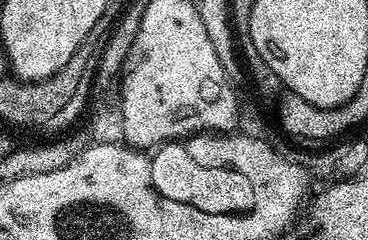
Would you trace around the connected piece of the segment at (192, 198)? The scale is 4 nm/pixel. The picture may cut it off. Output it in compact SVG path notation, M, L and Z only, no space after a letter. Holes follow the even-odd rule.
M173 140L165 142L158 148L158 157L166 164L166 170L162 170L162 192L160 188L155 189L153 186L152 194L162 194L163 200L171 200L180 204L190 204L199 211L208 212L212 210L212 202L222 196L222 190L228 190L228 210L231 214L238 214L251 210L253 197L253 187L248 178L240 174L237 170L231 168L210 167L204 169L194 164L190 160L183 143ZM226 178L226 182L224 182ZM228 184L228 186L224 186Z

